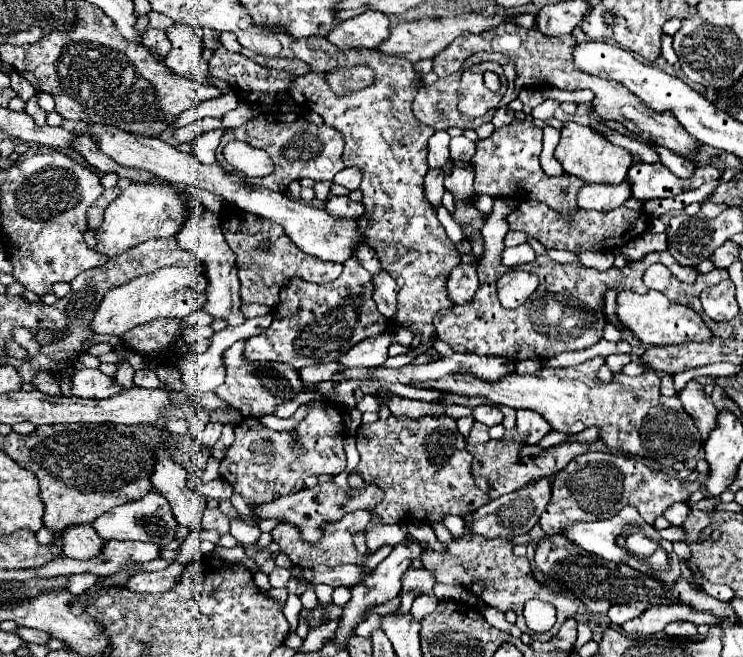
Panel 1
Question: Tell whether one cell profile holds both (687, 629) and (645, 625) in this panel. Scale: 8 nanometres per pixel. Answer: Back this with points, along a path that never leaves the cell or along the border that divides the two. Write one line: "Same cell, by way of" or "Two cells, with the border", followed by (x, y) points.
Two cells, with the border (664, 632), (665, 627), (669, 625), (669, 623), (674, 622), (690, 621), (691, 623), (694, 623), (698, 626)

